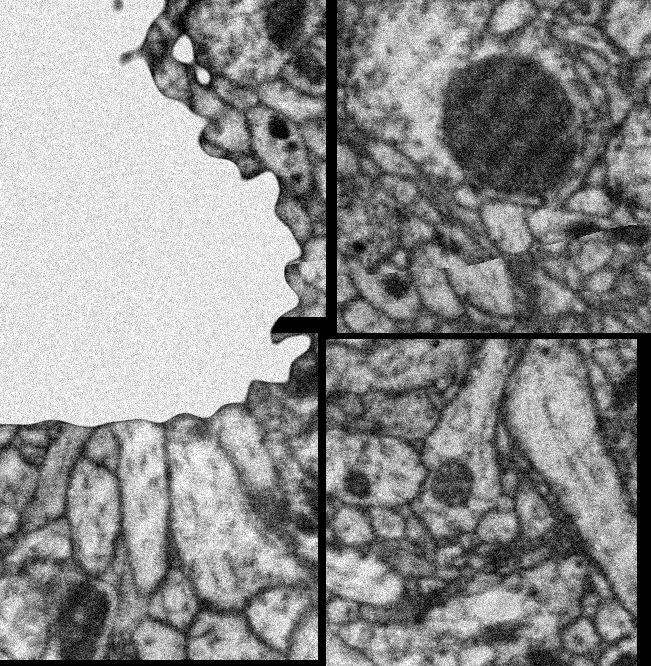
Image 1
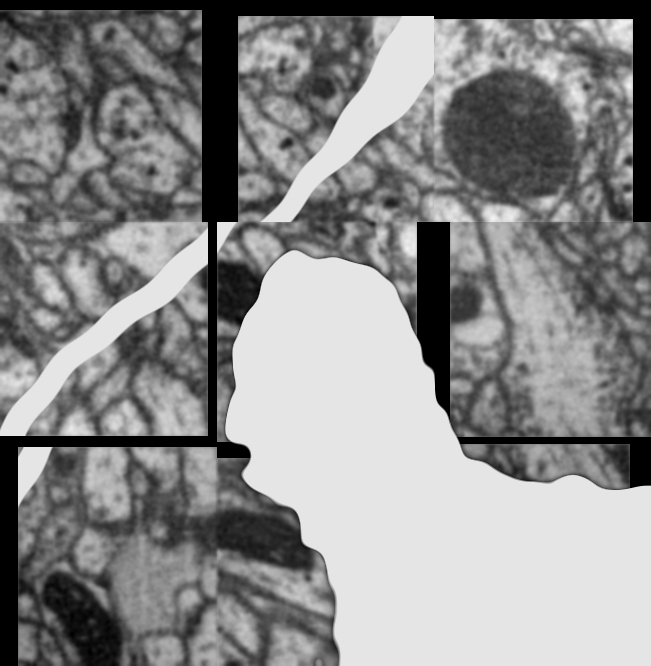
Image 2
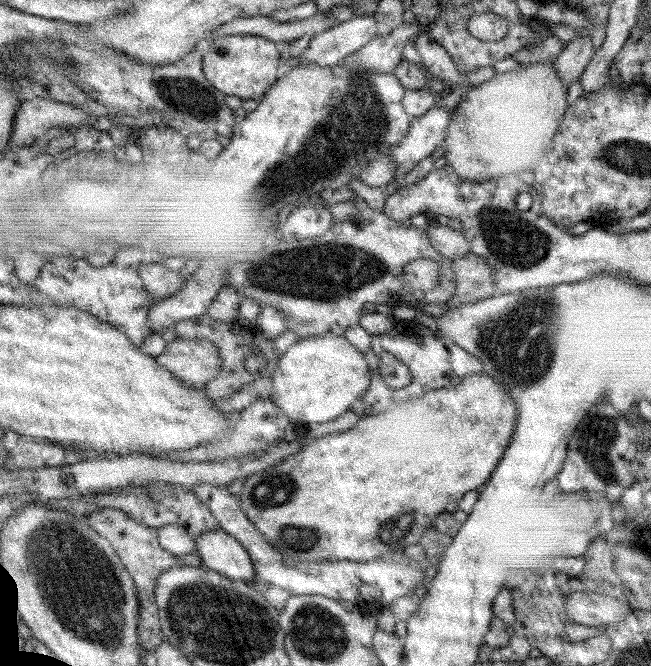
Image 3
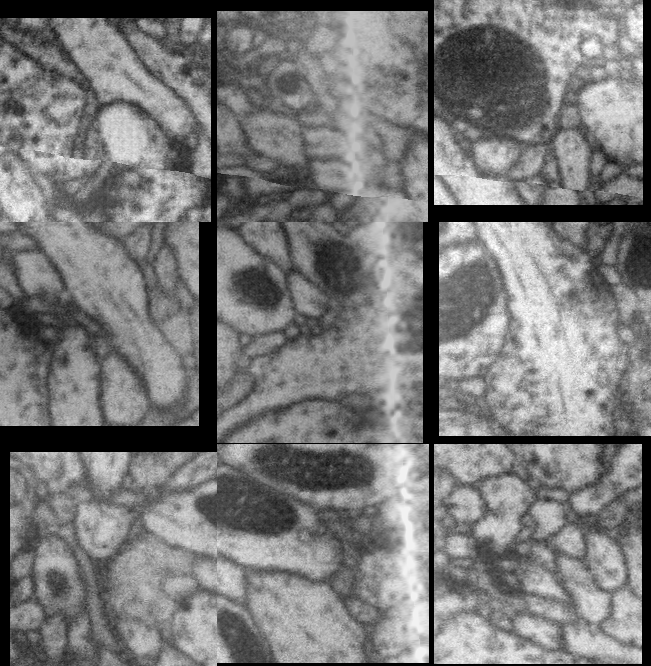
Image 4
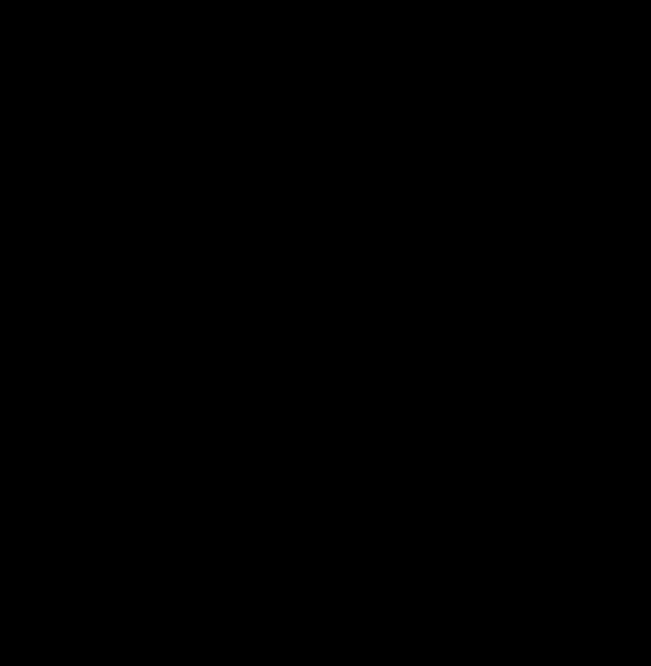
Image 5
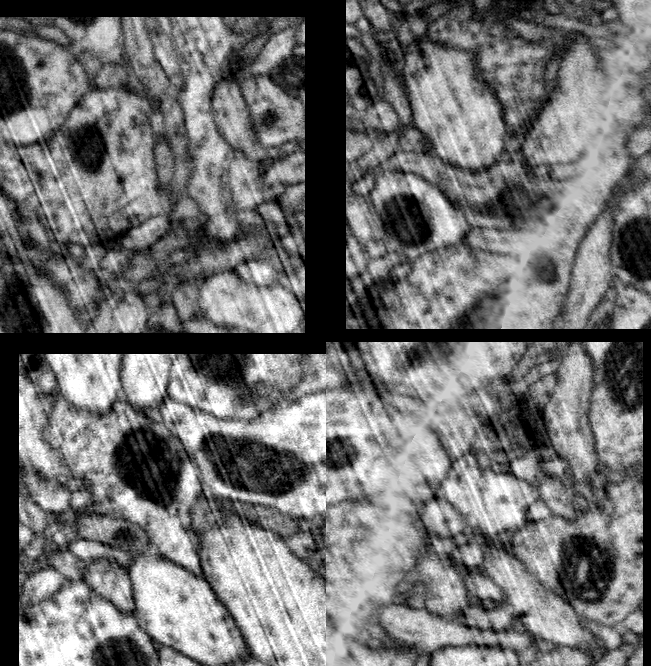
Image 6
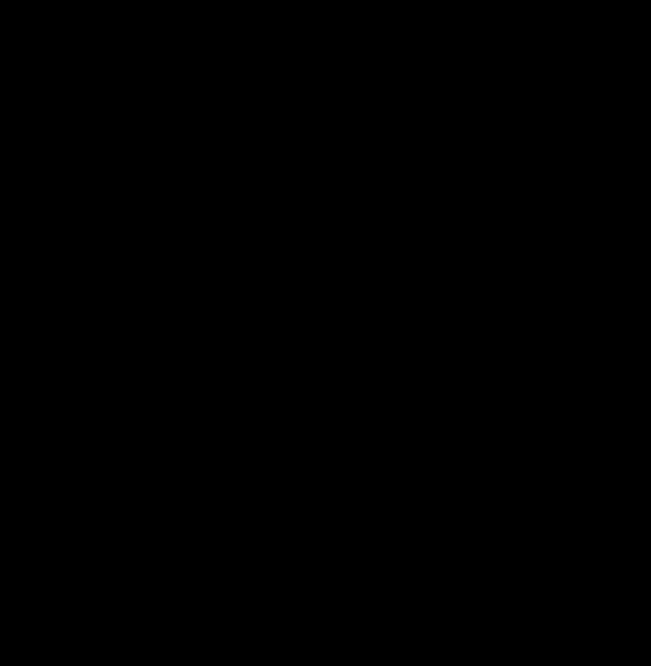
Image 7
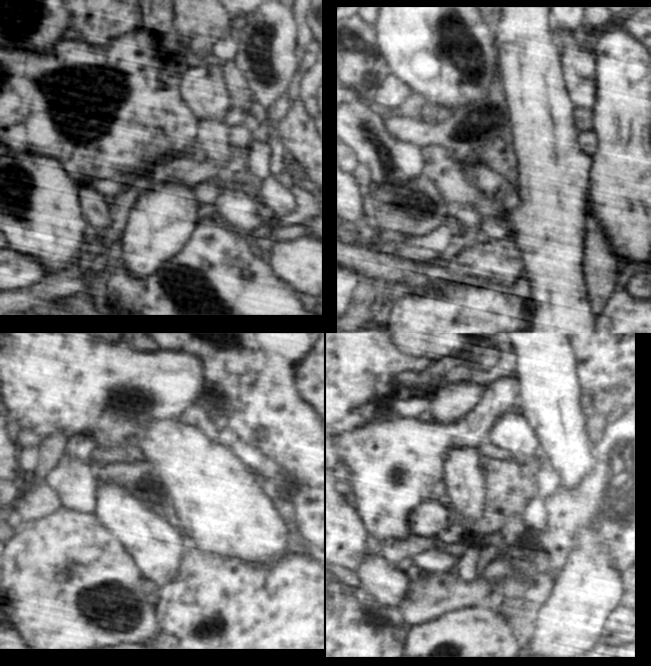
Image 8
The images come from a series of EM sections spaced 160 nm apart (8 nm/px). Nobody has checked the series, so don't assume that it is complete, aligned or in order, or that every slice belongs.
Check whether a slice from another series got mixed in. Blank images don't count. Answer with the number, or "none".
3

